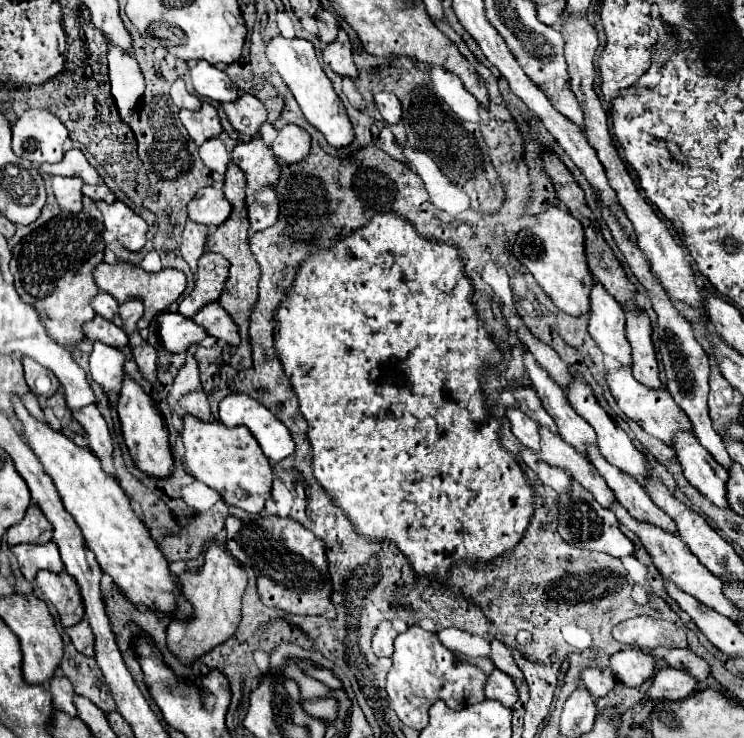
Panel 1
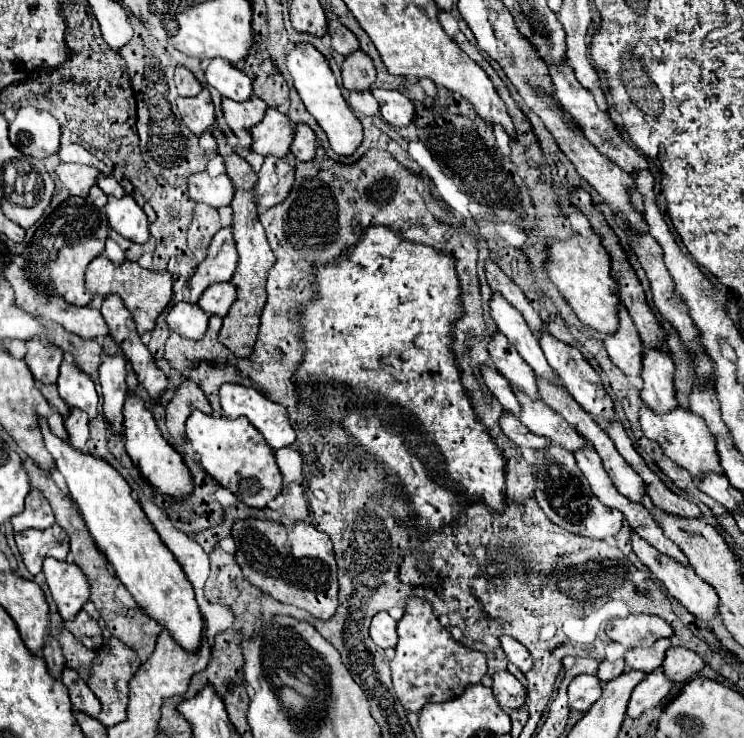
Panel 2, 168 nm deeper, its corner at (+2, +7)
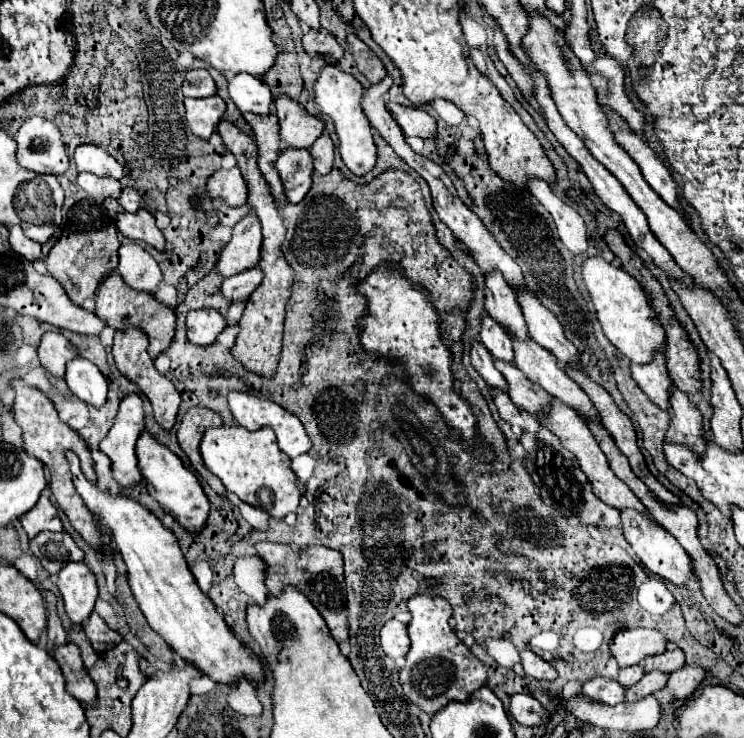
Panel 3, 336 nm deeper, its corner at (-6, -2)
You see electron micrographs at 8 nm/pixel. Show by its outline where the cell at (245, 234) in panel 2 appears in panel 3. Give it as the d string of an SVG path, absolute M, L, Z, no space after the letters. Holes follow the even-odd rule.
M222 118L222 122L218 124L218 134L224 140L224 146L236 156L238 160L238 168L248 184L248 204L252 206L252 210L256 212L260 224L262 224L262 250L260 250L260 262L258 268L264 274L262 284L250 294L244 314L238 322L240 326L240 334L236 336L236 342L232 346L232 356L250 372L262 374L266 378L274 376L276 366L278 366L278 358L280 358L280 340L282 340L282 322L284 322L284 308L286 302L290 298L290 276L294 276L294 270L288 266L288 262L282 256L282 240L284 240L284 220L280 216L280 212L276 210L274 198L270 194L270 188L264 180L264 176L260 174L258 166L256 166L256 142L244 134L242 130L238 130L234 124L230 124L228 120Z

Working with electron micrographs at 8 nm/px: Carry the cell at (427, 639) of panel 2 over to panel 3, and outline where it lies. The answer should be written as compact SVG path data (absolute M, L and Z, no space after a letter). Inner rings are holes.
M412 596L408 600L408 610L412 620L408 624L408 636L412 646L406 654L406 666L400 670L400 684L404 694L428 716L444 708L448 702L468 700L476 690L486 686L488 672L486 666L470 652L468 646L456 636L448 620L452 608L444 598L434 596Z

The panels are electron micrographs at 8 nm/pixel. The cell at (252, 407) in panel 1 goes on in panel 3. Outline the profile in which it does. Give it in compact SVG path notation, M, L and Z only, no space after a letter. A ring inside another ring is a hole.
M230 392L228 394L228 406L230 406L230 412L232 412L234 420L238 422L238 426L242 426L246 430L258 430L262 426L270 426L276 432L276 436L278 436L280 450L284 454L288 454L290 458L296 458L296 456L300 456L300 454L304 454L304 452L310 450L312 444L310 444L310 438L308 438L304 426L300 424L300 420L294 414L286 412L276 402L262 400L262 398L256 398L252 394L244 394L244 392Z

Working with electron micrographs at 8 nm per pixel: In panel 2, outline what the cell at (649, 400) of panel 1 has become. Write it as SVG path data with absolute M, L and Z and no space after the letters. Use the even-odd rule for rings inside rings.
M646 405L640 409L640 425L644 435L658 443L662 451L680 467L684 467L694 481L700 481L706 473L718 473L724 475L724 469L720 467L720 457L716 455L716 439L712 439L712 433L708 431L704 419L700 415L686 411L686 409L674 409L672 413L666 415L654 415Z

